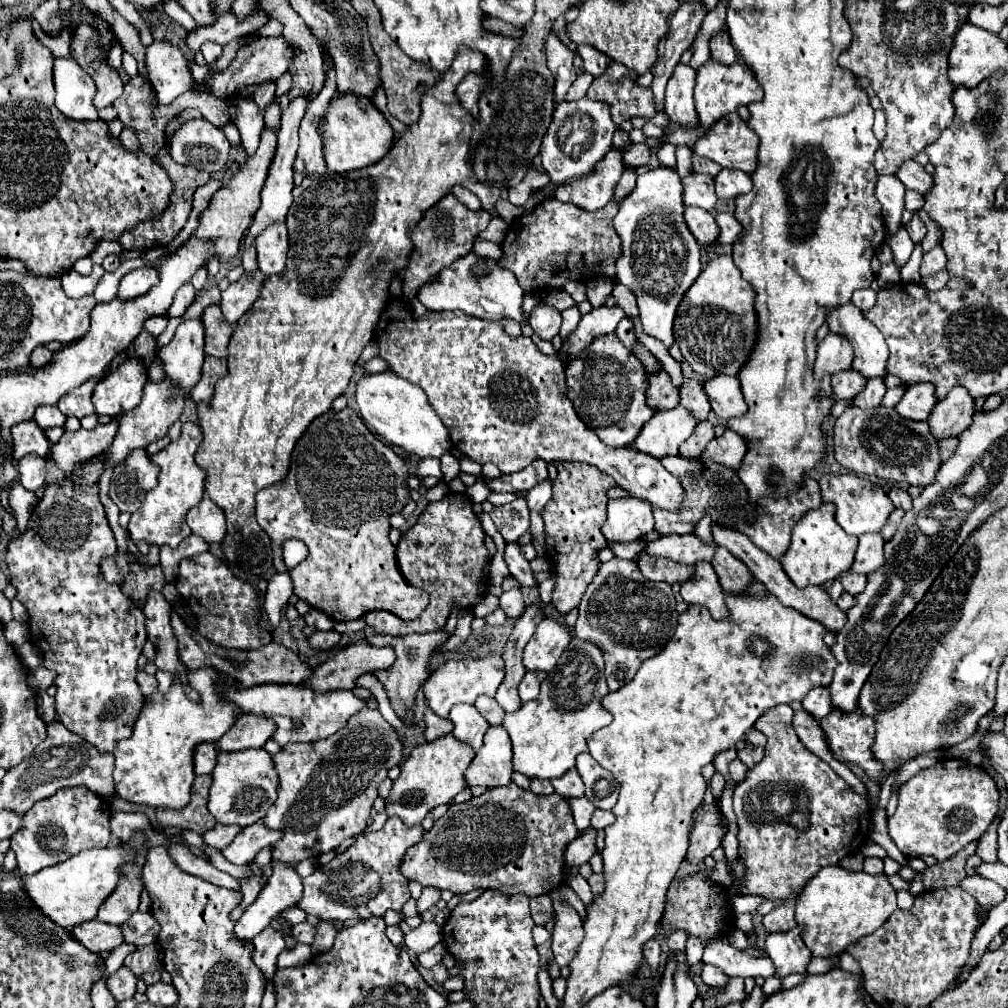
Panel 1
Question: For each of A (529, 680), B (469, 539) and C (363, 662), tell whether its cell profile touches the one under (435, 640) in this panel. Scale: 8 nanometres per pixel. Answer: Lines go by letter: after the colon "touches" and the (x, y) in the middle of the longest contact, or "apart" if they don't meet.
A: apart
B: touches (405, 634)
C: touches (383, 645)

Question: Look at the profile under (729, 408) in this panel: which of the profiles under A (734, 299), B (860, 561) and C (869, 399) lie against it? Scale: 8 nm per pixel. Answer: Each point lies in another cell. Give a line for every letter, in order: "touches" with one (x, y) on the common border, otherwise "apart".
A: touches (720, 374)
B: apart
C: apart

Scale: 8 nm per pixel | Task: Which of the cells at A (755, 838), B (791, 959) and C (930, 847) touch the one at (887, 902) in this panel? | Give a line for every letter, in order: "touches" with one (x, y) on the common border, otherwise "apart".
A: touches (804, 887)
B: touches (803, 940)
C: apart

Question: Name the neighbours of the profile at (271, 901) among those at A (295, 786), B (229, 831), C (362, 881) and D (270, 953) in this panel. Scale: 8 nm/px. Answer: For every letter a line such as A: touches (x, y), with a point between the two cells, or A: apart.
A: touches (283, 861)
B: apart
C: touches (302, 892)
D: touches (259, 932)

